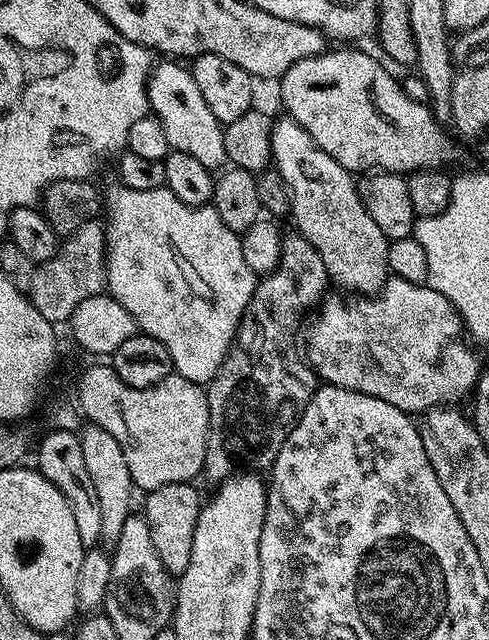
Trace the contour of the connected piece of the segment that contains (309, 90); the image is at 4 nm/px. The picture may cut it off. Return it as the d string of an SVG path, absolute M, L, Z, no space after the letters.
M328 49L323 55L306 57L302 61L298 61L298 65L292 65L290 69L286 69L286 73L280 76L278 80L278 86L280 86L280 99L284 102L285 109L288 110L285 111L287 118L293 119L298 125L302 125L302 129L306 129L306 133L310 133L310 137L314 137L316 144L326 153L330 153L330 157L334 157L334 161L338 161L338 165L342 165L348 171L353 173L431 171L447 168L447 163L452 163L456 159L456 147L452 144L451 137L438 127L440 123L431 106L427 102L419 103L414 96L407 95L400 88L399 81L374 56L367 55L364 51L332 51L332 49Z

